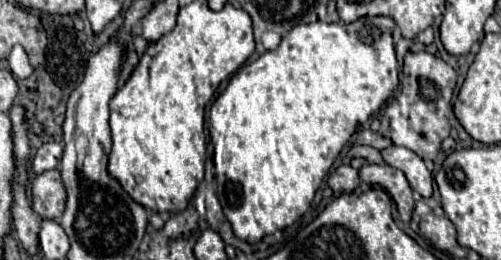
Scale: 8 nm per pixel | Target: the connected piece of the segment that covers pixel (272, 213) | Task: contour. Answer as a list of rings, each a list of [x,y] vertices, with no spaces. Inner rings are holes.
[[[389,16],[365,18],[365,24],[301,24],[281,40],[277,50],[261,54],[229,80],[223,94],[211,106],[209,138],[215,150],[217,198],[237,238],[257,242],[275,230],[291,226],[307,212],[325,174],[359,122],[369,120],[399,86],[393,28],[395,20]],[[363,28],[365,42],[359,36]]]

